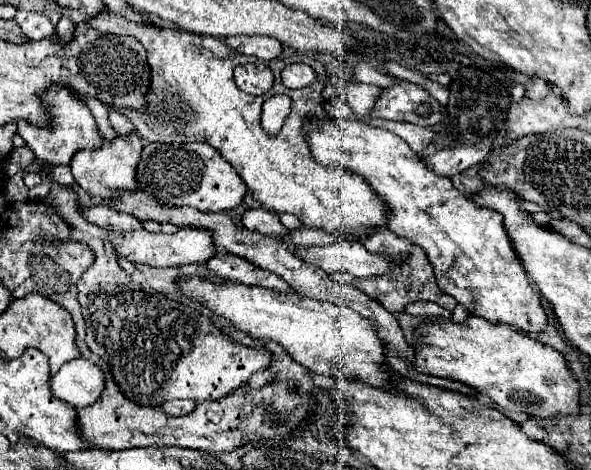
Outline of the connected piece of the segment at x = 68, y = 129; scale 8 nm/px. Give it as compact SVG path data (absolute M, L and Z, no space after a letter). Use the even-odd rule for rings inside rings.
M50 88L44 94L44 102L52 108L52 116L54 116L50 128L36 128L36 126L28 124L26 120L22 120L18 124L18 134L26 140L26 144L30 146L30 150L34 152L34 156L38 160L42 160L48 166L66 166L66 164L70 164L70 160L76 152L80 152L84 148L96 150L102 146L104 138L98 132L92 112L88 110L86 104L80 104L80 100L76 100L76 96L72 96L72 92L62 90L62 88Z

